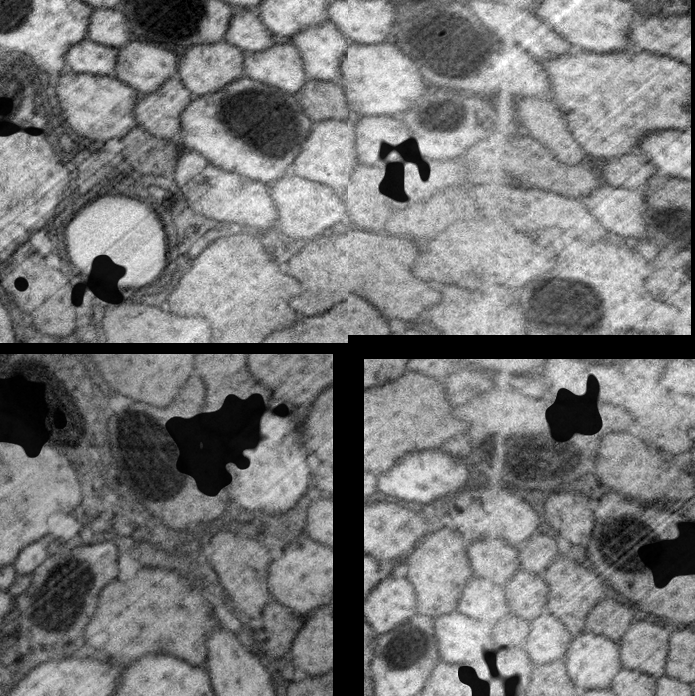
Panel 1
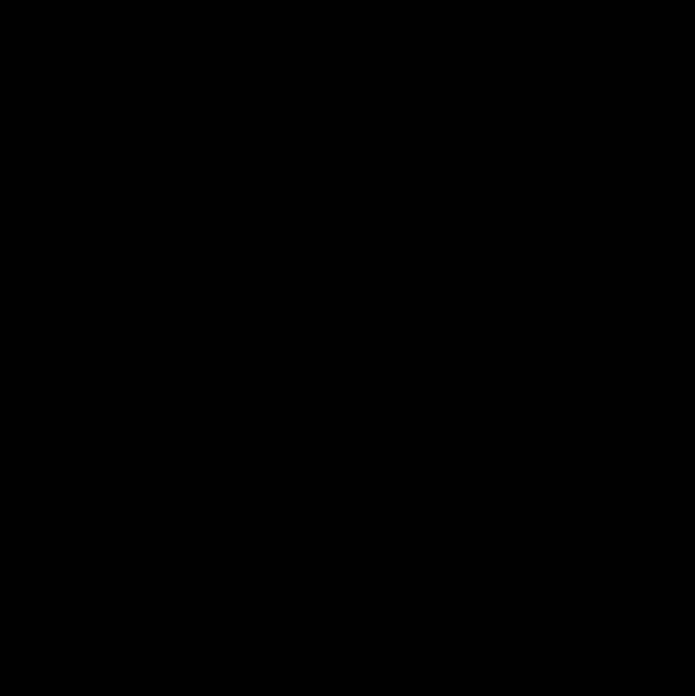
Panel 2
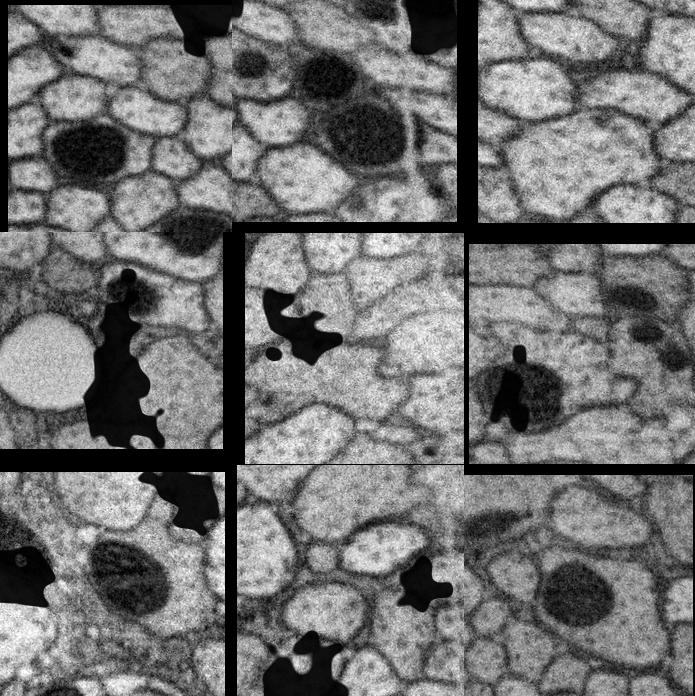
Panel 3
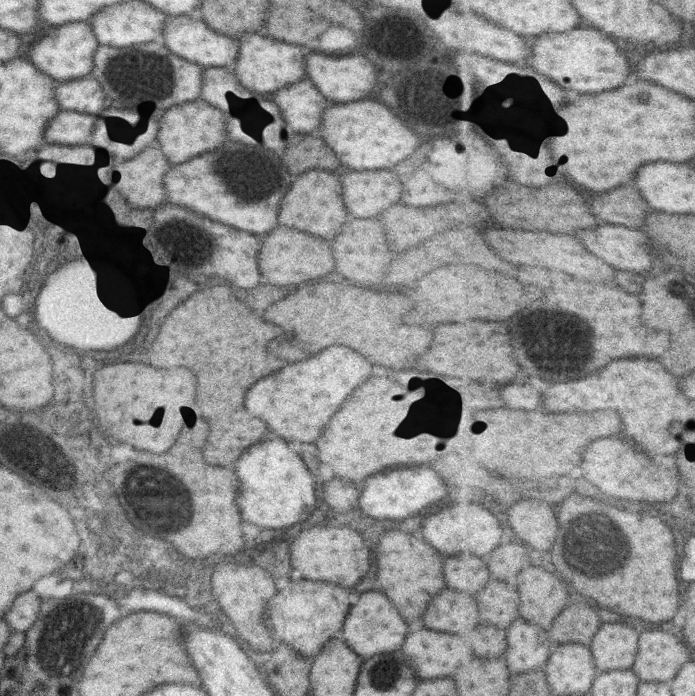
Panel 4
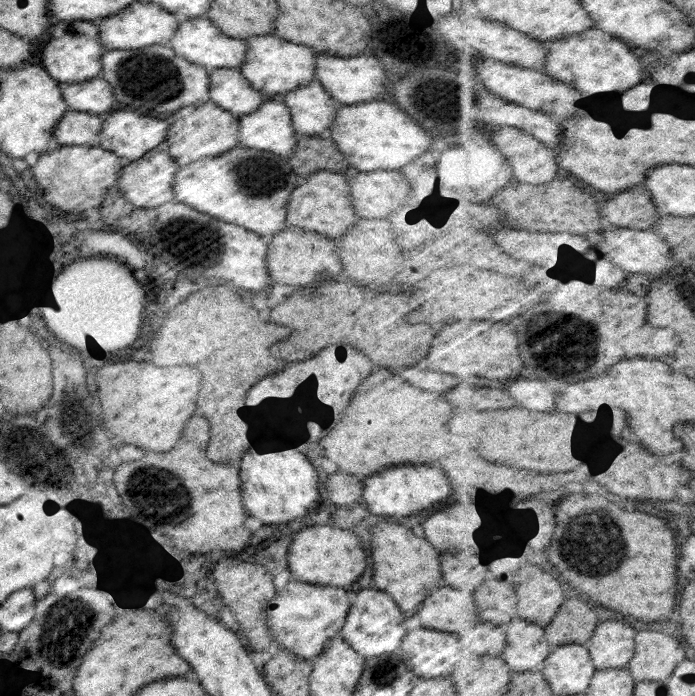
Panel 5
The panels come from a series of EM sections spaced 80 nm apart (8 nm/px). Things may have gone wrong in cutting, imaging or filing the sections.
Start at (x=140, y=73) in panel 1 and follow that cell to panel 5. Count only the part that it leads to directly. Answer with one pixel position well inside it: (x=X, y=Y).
(x=131, y=136)

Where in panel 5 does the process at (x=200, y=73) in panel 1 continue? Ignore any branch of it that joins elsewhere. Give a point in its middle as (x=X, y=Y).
(x=200, y=132)

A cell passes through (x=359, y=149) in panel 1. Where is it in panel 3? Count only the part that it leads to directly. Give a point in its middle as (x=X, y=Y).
(x=327, y=249)

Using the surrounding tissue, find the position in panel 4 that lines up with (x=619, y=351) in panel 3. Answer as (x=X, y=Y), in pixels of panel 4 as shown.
(x=648, y=305)

